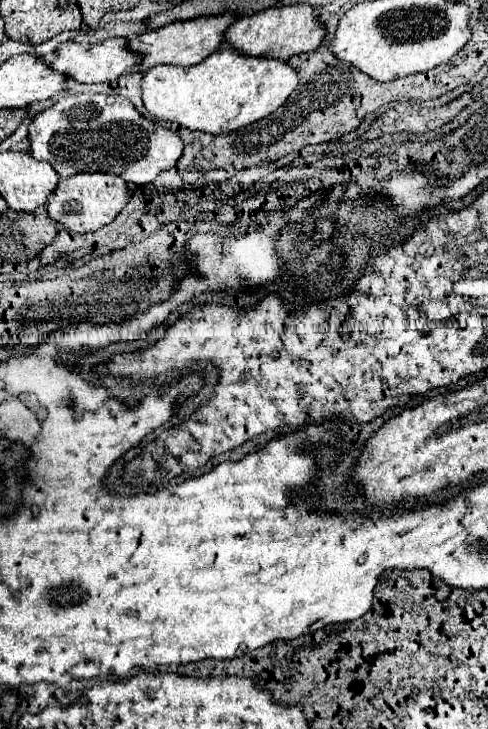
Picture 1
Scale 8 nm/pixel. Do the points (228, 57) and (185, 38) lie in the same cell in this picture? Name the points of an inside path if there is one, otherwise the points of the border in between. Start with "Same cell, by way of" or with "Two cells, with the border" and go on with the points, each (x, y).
Two cells, with the border (144, 71), (153, 66), (165, 64), (194, 66), (211, 56), (213, 52), (218, 52), (226, 44)

